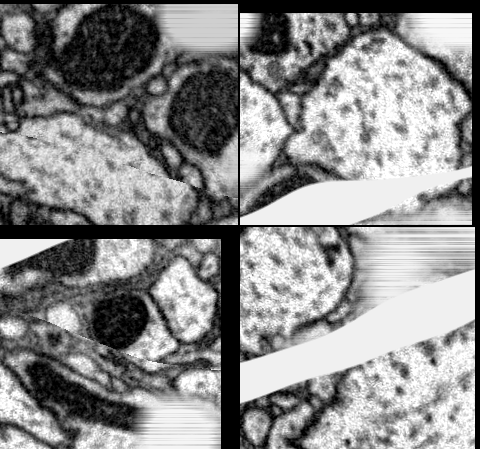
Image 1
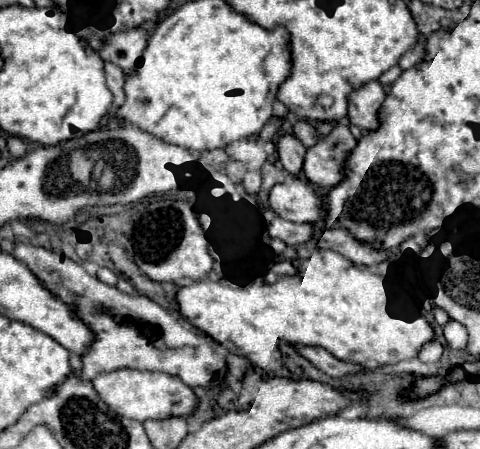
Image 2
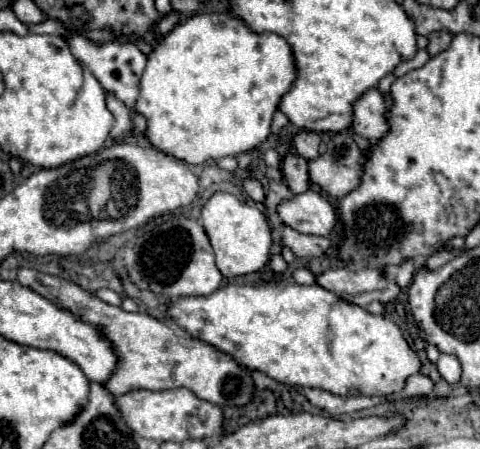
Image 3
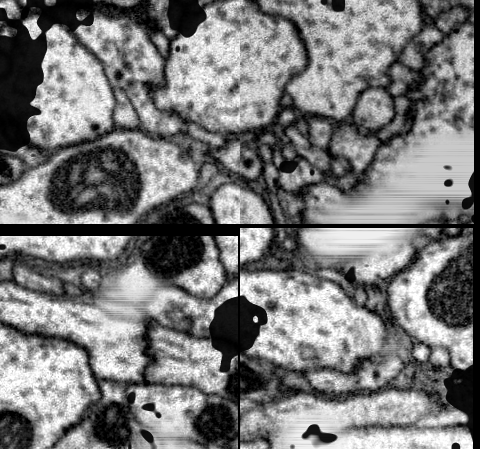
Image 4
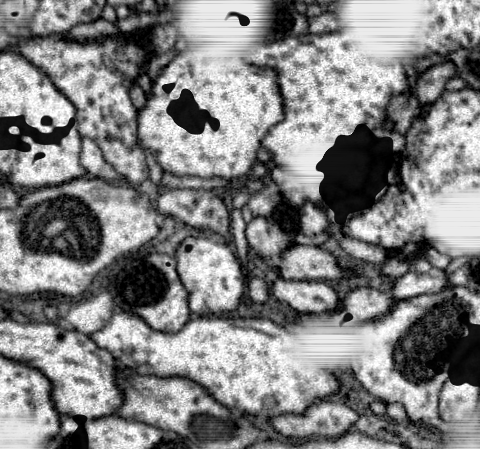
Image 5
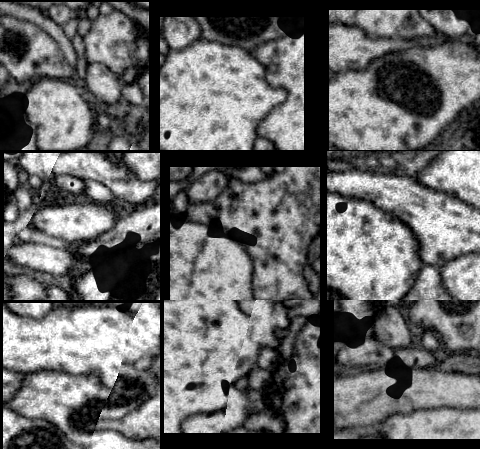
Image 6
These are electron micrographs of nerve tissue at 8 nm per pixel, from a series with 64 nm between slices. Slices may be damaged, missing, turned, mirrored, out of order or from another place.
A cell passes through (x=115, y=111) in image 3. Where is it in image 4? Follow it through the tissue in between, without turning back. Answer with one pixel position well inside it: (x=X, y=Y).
(x=126, y=118)

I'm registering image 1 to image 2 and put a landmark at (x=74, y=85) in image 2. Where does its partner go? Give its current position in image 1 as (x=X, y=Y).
(x=258, y=124)

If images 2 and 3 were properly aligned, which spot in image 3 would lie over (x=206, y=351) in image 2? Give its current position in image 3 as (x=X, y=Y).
(x=218, y=366)

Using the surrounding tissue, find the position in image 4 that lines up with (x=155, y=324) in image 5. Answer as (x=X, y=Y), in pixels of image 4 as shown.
(x=197, y=287)

